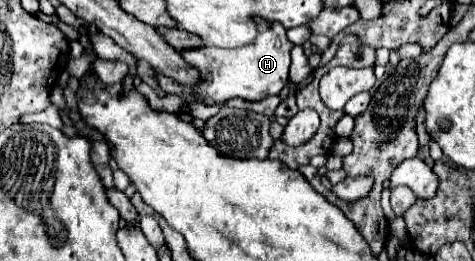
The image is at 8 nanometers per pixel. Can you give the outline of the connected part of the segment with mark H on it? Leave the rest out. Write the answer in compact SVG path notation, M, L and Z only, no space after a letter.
M255 20L259 36L253 44L245 48L215 48L203 46L199 50L185 50L181 52L183 58L199 68L203 82L197 88L199 96L203 96L209 104L225 102L229 98L243 98L243 100L259 100L267 96L279 94L287 80L289 80L289 66L291 66L291 48L293 44L287 38L287 30L279 22Z

